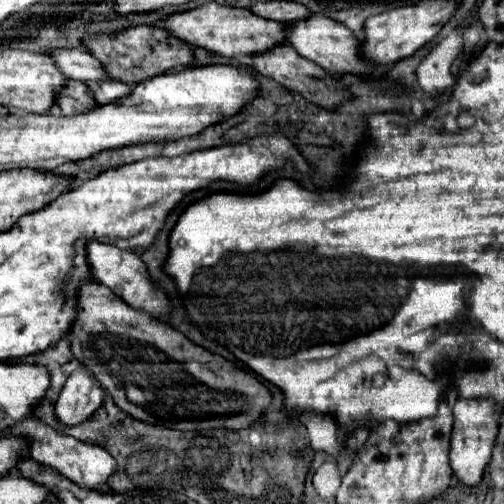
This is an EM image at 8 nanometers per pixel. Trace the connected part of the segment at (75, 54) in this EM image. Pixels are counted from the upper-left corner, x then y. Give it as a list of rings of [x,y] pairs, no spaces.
[[[73,48],[73,50],[53,50],[51,58],[61,68],[61,72],[73,80],[83,82],[103,82],[109,80],[107,72],[103,70],[103,64],[91,56],[85,48]]]

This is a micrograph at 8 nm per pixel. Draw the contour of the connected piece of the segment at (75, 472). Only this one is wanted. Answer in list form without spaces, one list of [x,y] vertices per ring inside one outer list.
[[[29,416],[25,420],[21,420],[19,424],[15,424],[11,428],[13,434],[23,434],[29,436],[31,442],[31,456],[33,460],[37,460],[39,464],[57,468],[63,476],[67,476],[73,484],[79,484],[81,488],[105,488],[109,478],[117,472],[117,462],[115,458],[101,446],[97,444],[85,444],[73,436],[65,436],[59,434],[57,430],[53,430],[51,426],[47,426],[45,422],[41,422],[35,416]]]

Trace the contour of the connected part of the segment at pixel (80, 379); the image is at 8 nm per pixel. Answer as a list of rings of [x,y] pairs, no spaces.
[[[77,368],[65,382],[55,404],[55,416],[61,424],[75,426],[85,422],[105,400],[101,384],[89,368]]]

